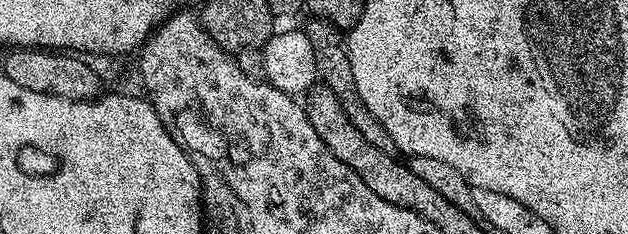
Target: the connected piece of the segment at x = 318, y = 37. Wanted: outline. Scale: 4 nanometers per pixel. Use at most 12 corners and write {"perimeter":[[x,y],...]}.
{"perimeter":[[312,18],[304,31],[319,81],[336,95],[354,130],[387,156],[398,149],[366,110],[348,71],[345,33]]}

